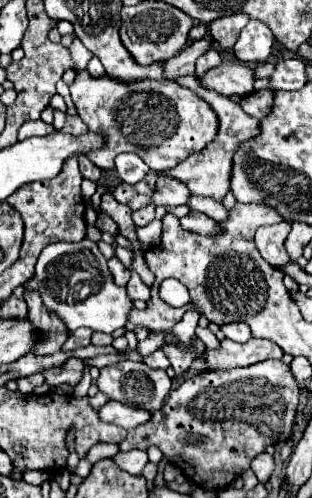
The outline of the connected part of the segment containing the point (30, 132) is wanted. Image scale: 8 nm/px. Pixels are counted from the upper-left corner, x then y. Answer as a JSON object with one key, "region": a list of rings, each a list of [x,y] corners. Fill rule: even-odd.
{"region":[[[38,119],[38,121],[30,121],[30,123],[26,123],[26,125],[22,125],[22,127],[20,127],[18,141],[28,139],[28,137],[40,137],[40,135],[48,135],[52,129],[54,129],[54,127],[52,127],[52,125],[48,125],[48,123],[44,123],[42,119]]]}

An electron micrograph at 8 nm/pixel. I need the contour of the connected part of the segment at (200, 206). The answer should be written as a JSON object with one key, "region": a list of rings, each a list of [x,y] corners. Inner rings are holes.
{"region":[[[191,196],[188,205],[196,211],[206,214],[216,222],[225,221],[228,212],[222,203],[214,201],[211,197]]]}

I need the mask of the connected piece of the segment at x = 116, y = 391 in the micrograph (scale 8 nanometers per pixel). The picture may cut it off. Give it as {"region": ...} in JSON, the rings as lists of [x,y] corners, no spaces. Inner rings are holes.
{"region":[[[120,361],[116,365],[104,367],[100,369],[100,377],[98,377],[98,389],[108,395],[112,401],[120,401],[128,407],[138,407],[150,413],[156,413],[162,409],[170,389],[172,389],[172,379],[168,377],[168,373],[164,369],[152,369],[146,363],[140,361]]]}

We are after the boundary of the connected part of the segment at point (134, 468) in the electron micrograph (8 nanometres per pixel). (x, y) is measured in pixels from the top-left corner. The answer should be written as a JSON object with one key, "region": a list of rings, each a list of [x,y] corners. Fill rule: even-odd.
{"region":[[[130,451],[130,453],[118,453],[114,455],[114,461],[128,473],[134,473],[134,475],[140,475],[142,469],[146,467],[148,463],[148,455],[146,451]]]}

